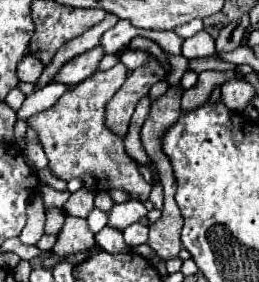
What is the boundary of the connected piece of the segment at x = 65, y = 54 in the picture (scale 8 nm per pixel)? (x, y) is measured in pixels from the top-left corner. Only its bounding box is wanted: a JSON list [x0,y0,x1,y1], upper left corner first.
[34,16,116,92]

